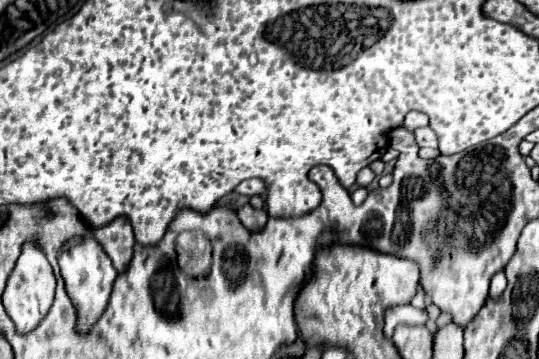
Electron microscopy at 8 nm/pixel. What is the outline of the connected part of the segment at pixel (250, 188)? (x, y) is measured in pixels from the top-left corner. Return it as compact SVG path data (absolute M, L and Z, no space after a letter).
M256 178L244 180L242 184L238 184L238 186L234 188L234 192L238 192L238 194L246 194L246 196L254 196L254 194L264 192L264 198L266 198L266 188L264 188L264 182L262 182L262 180L256 180Z

